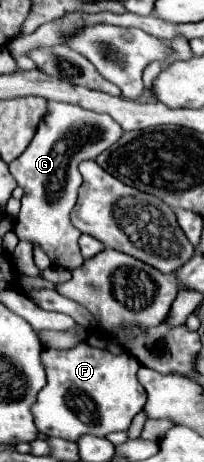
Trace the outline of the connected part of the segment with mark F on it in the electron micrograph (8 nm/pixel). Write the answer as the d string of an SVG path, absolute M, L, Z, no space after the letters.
M79 344L71 350L43 350L47 384L33 404L35 424L49 438L77 440L83 434L107 436L109 432L127 430L131 420L147 402L145 388L137 380L139 362L131 354L113 356L107 350Z

